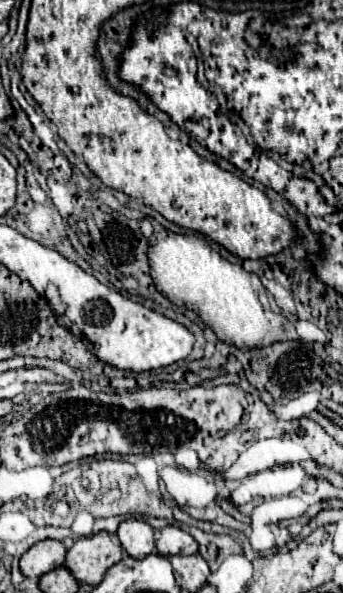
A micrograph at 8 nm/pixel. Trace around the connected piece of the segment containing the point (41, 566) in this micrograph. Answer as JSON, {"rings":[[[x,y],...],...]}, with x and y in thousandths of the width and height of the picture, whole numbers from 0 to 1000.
{"rings":[[[128,909],[99,916],[58,943],[58,960],[76,973],[122,973],[128,966],[181,956],[192,943],[192,922],[181,912]]]}

